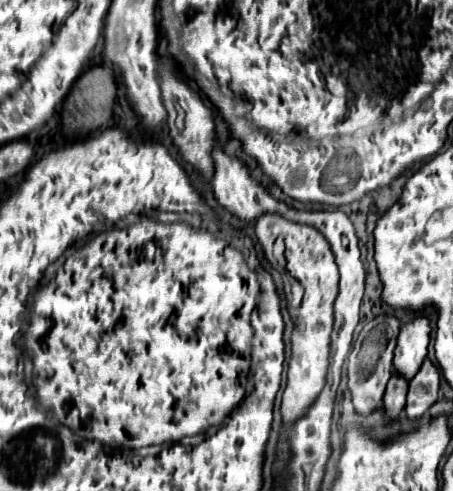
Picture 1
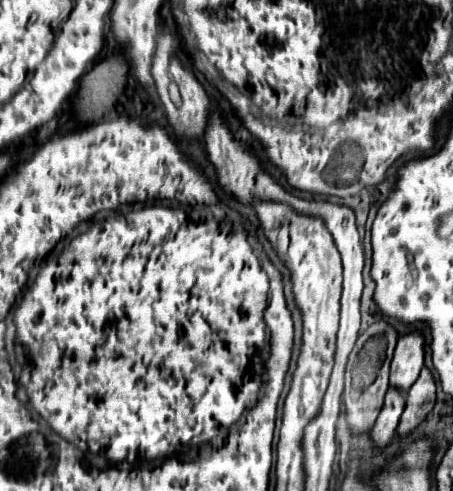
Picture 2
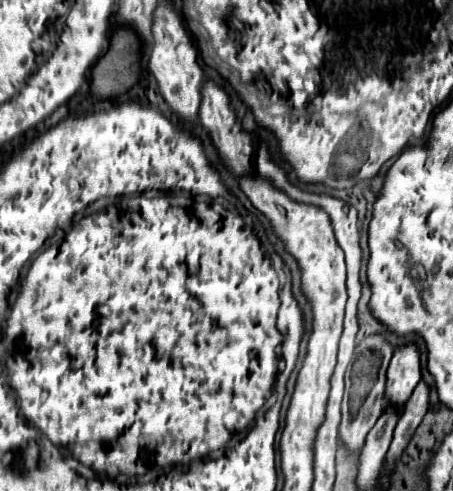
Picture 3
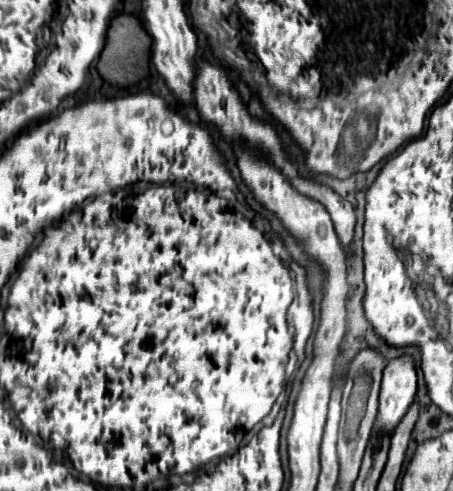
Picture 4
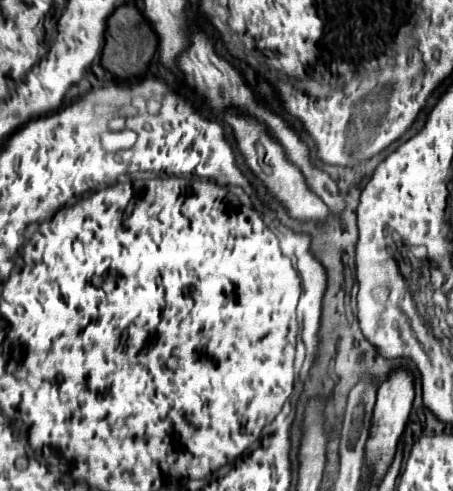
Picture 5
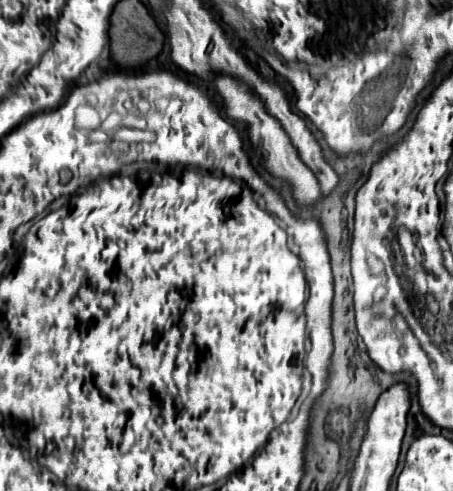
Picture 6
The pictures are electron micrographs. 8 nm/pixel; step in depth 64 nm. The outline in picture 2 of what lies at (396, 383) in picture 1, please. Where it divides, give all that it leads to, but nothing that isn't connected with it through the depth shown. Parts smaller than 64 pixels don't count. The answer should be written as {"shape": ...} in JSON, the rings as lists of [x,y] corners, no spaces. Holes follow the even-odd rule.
{"shape":[[[390,388],[388,394],[386,394],[384,408],[382,408],[374,428],[370,430],[370,438],[372,438],[372,444],[374,444],[376,450],[386,448],[388,442],[392,440],[402,410],[404,410],[404,394],[394,390],[394,388]]]}

